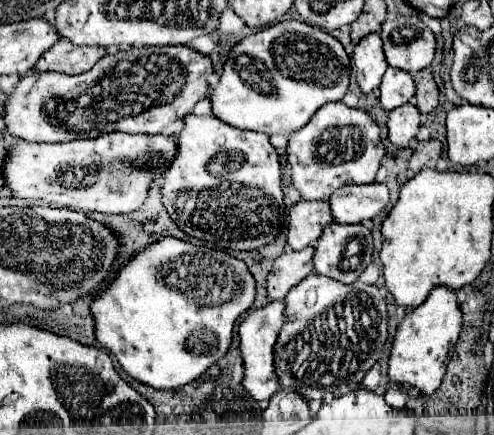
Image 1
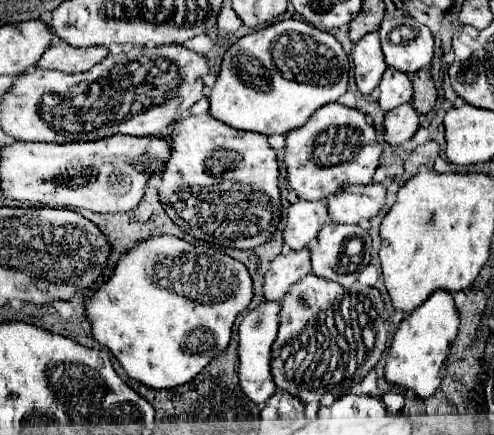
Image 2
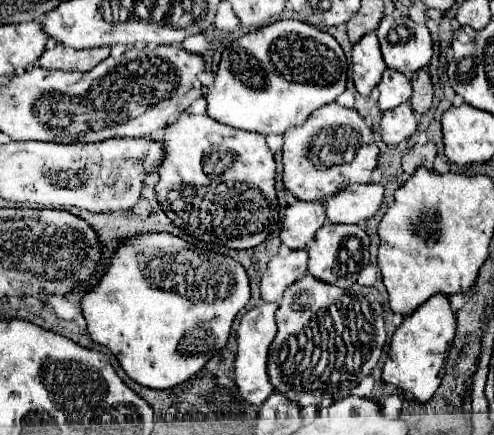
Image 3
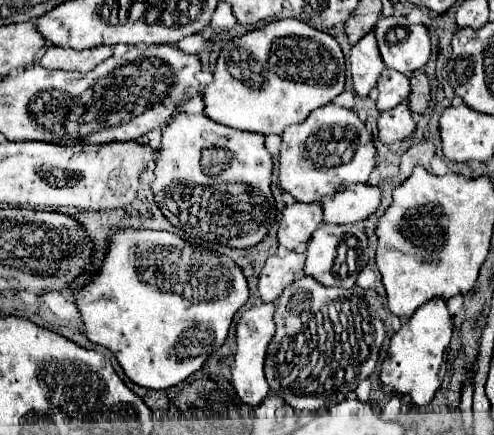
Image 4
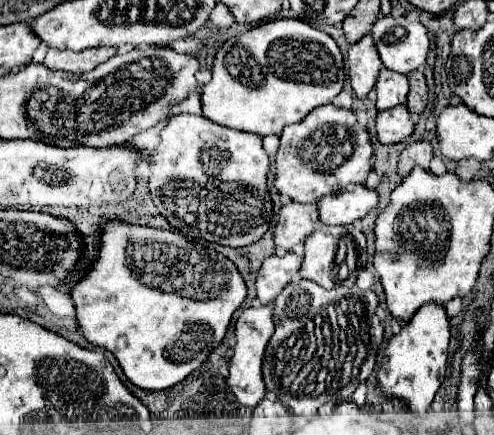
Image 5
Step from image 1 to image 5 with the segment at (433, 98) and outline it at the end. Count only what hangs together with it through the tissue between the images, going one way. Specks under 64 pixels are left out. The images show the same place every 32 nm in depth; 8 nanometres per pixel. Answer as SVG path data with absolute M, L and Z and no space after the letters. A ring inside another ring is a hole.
M418 68L416 72L408 74L408 82L410 82L410 92L406 106L412 114L422 114L428 104L428 84L424 78L424 70Z

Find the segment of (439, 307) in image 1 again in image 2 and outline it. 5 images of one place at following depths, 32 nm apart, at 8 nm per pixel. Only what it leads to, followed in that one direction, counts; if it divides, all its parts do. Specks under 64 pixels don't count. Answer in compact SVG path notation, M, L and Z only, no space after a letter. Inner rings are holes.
M436 292L436 296L428 300L428 304L422 304L420 308L416 308L416 312L410 312L400 322L386 360L384 372L386 380L414 390L420 398L432 396L442 382L444 364L450 346L458 336L458 330L460 330L460 314L454 304L454 296L448 296L448 292Z

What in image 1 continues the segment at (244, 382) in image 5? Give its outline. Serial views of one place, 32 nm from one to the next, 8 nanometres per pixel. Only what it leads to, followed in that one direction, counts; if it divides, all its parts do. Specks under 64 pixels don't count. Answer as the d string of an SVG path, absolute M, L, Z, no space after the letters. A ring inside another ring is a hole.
M270 302L258 310L248 312L248 316L240 324L240 352L244 358L244 388L258 402L268 402L270 396L280 388L274 372L274 344L278 340L278 332L284 326L284 302Z

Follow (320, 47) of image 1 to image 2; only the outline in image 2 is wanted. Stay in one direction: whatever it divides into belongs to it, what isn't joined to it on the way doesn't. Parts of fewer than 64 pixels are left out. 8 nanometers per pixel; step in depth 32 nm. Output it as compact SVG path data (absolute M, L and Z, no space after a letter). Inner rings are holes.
M282 20L266 26L264 30L252 32L232 44L224 54L222 70L214 88L210 90L210 114L238 130L252 130L260 134L288 134L310 120L310 116L324 104L336 102L348 86L348 56L342 44L328 32L308 26L300 20Z

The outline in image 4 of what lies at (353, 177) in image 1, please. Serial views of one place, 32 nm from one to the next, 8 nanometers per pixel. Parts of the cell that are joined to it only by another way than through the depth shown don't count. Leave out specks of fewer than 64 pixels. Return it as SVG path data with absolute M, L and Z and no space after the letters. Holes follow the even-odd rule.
M328 104L302 124L288 126L280 148L280 186L298 202L320 202L348 184L366 184L376 166L376 146L366 124L354 110Z

